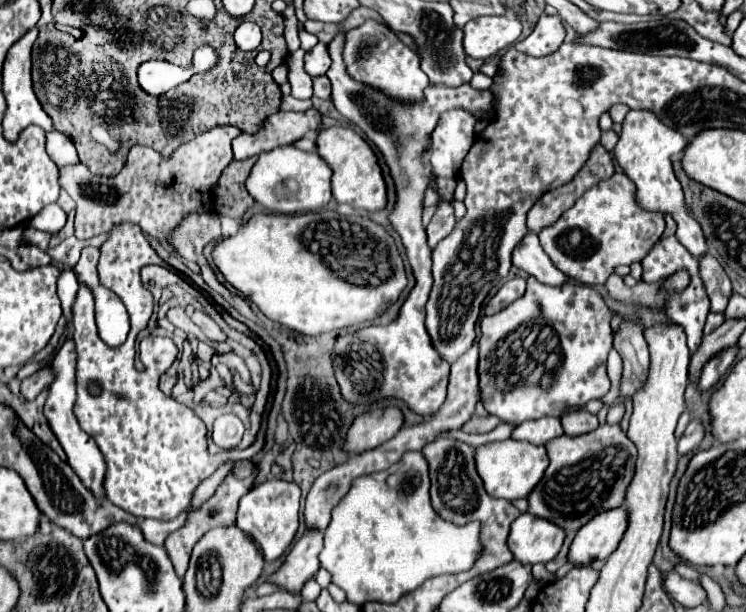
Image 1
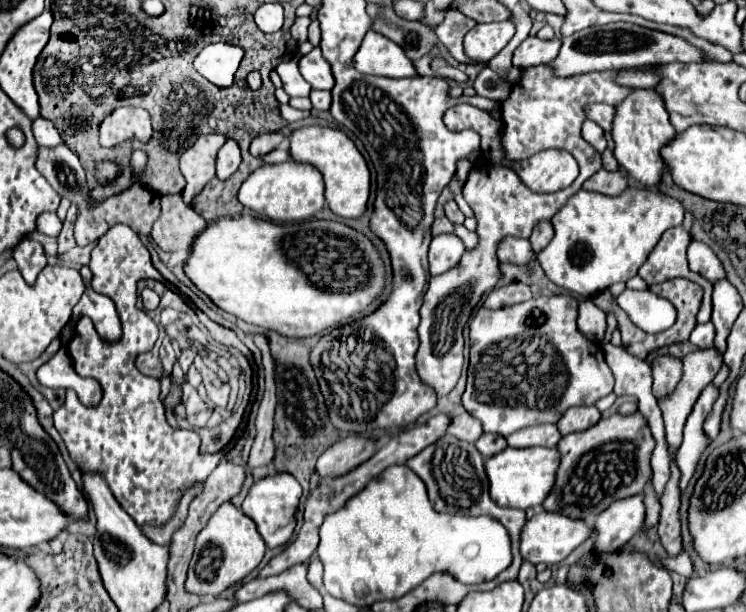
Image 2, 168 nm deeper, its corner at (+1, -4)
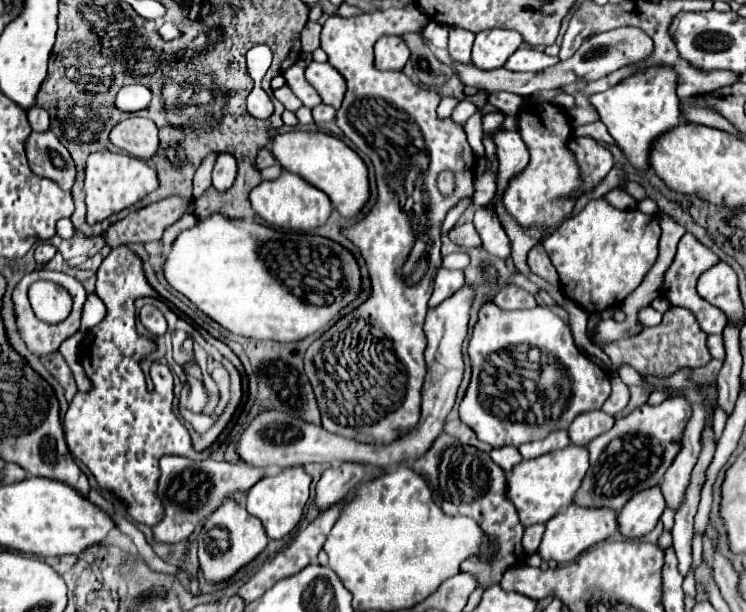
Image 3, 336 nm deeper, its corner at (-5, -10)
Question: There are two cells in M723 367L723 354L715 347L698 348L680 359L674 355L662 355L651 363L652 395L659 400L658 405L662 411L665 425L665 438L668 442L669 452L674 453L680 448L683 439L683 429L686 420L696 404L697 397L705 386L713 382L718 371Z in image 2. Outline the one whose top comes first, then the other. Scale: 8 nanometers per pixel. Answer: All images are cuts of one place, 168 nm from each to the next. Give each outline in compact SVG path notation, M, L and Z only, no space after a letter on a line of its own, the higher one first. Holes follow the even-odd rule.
M715 347L698 348L697 351L688 353L683 361L683 374L680 382L674 392L666 399L659 400L658 405L662 411L662 416L665 425L665 438L668 442L669 452L674 453L680 448L683 439L683 429L686 420L696 404L697 397L700 392L705 389L705 386L713 382L718 371L723 367L723 354Z
M662 355L651 363L652 395L656 400L666 399L676 389L683 374L683 361L674 355Z

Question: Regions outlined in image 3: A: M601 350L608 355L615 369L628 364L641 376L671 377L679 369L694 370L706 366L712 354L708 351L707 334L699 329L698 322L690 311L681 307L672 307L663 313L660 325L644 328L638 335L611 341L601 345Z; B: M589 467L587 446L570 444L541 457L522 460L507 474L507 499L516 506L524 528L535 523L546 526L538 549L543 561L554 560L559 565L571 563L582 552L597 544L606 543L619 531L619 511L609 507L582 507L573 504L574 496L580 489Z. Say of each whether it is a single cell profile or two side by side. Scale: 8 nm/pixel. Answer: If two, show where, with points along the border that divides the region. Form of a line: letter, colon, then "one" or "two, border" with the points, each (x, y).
A: one
B: two, border (572, 504), (560, 510), (545, 524)

